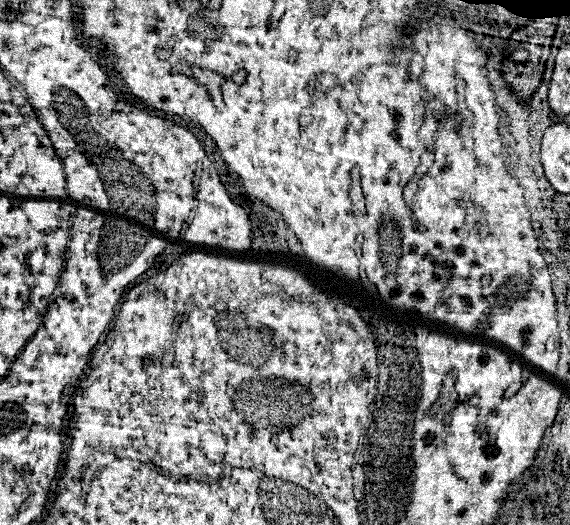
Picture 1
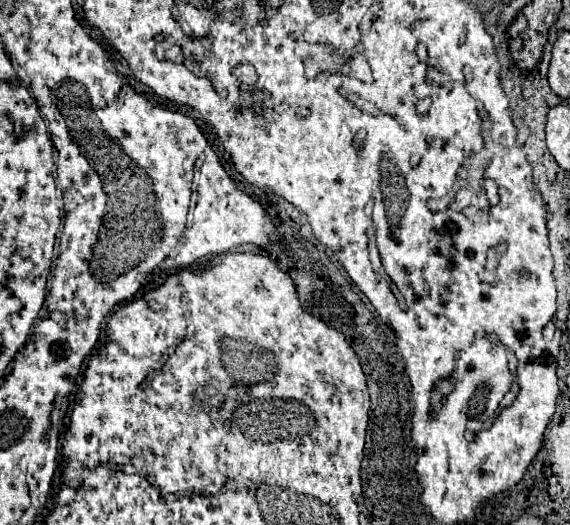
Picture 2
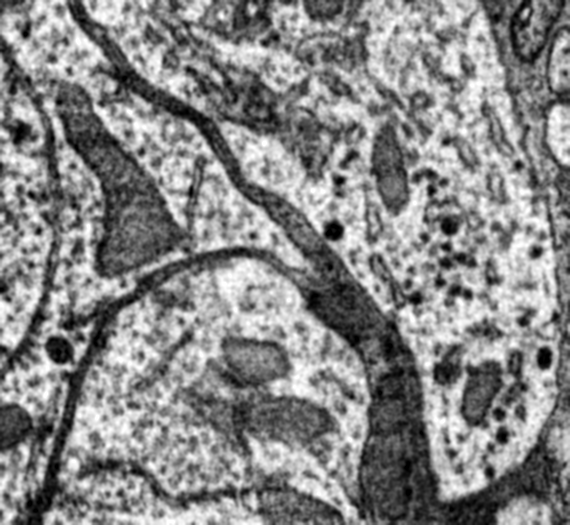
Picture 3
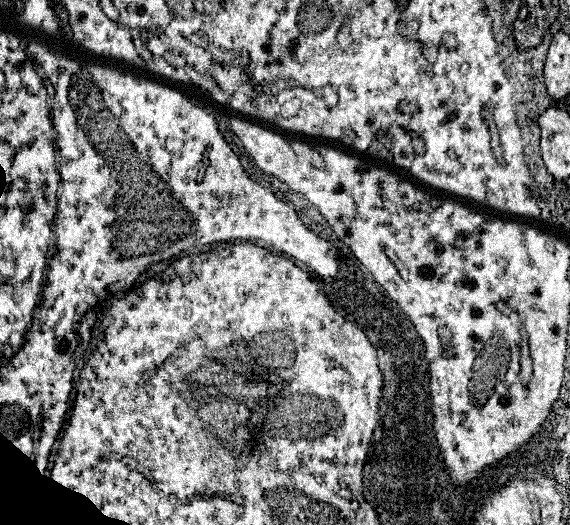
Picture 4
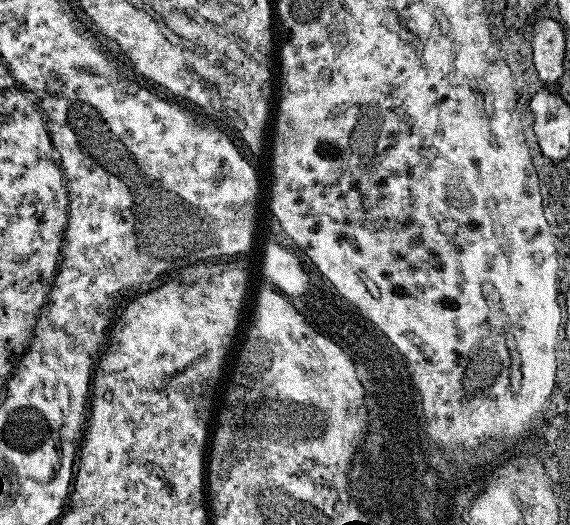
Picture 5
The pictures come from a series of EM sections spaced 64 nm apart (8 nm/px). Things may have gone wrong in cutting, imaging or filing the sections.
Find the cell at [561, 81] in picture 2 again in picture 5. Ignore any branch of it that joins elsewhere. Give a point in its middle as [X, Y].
[549, 40]

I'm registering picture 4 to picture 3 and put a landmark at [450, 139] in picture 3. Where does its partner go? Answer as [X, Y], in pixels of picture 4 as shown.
[444, 155]

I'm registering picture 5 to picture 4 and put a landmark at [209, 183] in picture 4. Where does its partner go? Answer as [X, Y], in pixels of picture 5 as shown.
[223, 195]

